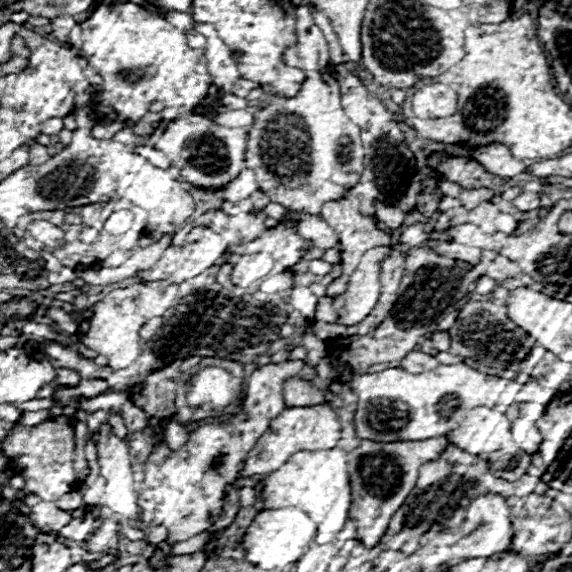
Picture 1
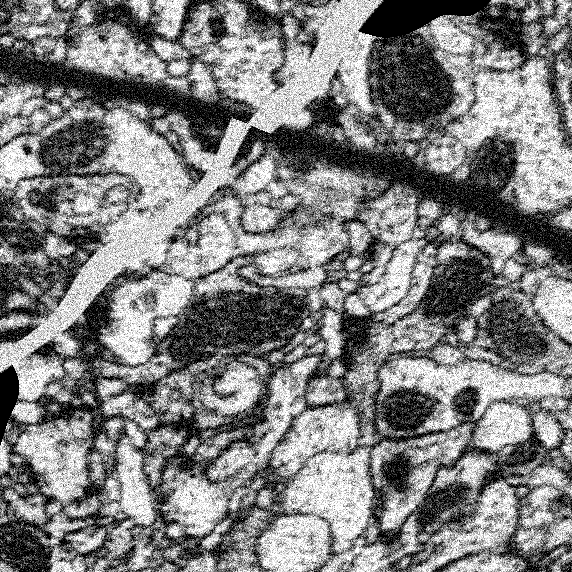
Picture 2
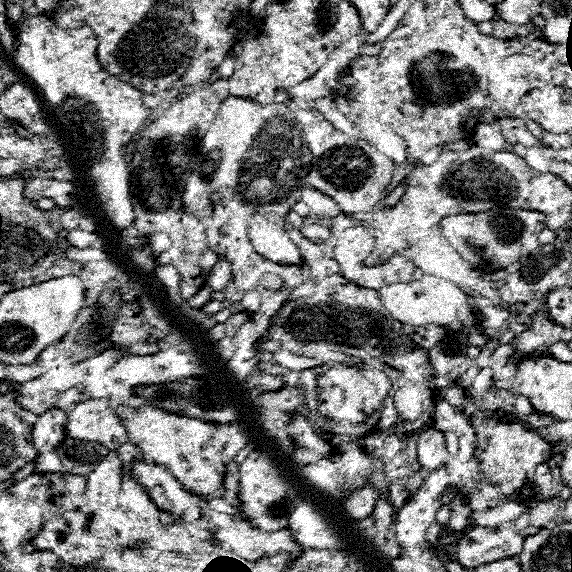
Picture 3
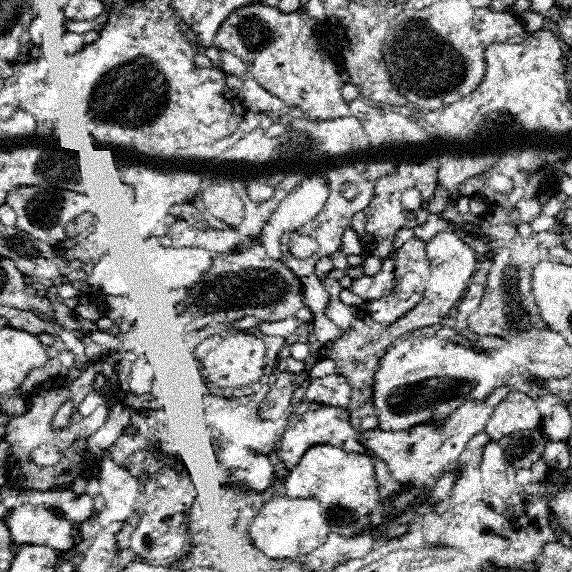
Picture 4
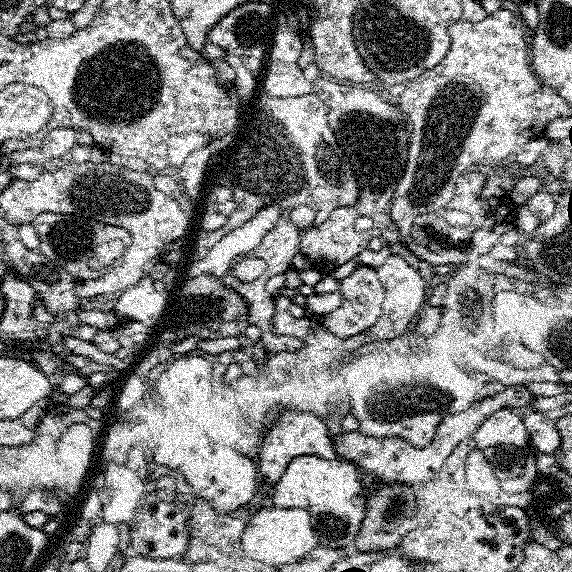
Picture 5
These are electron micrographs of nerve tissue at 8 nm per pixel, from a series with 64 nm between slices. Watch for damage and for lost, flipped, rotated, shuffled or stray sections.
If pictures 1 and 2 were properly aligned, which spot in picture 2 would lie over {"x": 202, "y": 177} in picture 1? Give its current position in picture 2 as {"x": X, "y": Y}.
{"x": 206, "y": 149}

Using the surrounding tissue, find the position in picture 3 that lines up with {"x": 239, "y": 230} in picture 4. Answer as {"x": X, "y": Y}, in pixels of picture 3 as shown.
{"x": 341, "y": 269}

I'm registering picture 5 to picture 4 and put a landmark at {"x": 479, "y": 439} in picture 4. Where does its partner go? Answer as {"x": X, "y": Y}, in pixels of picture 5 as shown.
{"x": 463, "y": 450}

